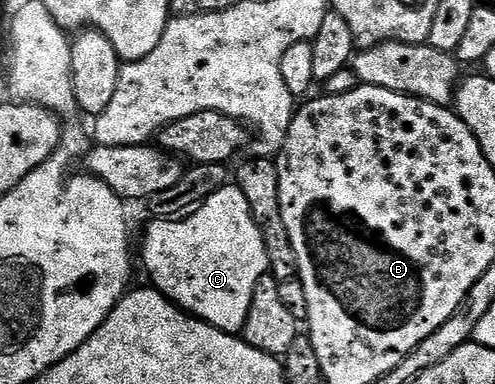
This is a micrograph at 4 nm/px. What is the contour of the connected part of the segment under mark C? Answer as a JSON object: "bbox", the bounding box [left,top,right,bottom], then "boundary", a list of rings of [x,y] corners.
{"bbox":[142,186,270,333],"boundary":[[[227,186],[216,190],[216,194],[194,212],[181,218],[154,218],[149,222],[142,236],[142,264],[150,275],[149,283],[194,319],[222,332],[241,333],[248,318],[248,306],[252,306],[256,282],[267,275],[270,266],[264,238],[252,218],[248,198],[244,198],[238,187]]]}

